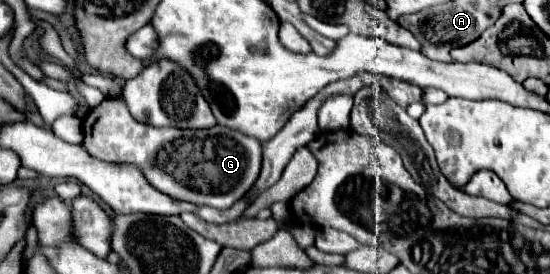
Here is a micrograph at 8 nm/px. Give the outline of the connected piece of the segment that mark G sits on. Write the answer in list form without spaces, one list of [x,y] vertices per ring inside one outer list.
[[[122,97],[104,99],[98,107],[90,109],[82,119],[82,129],[82,145],[92,157],[108,163],[134,163],[158,191],[200,207],[232,207],[252,189],[262,165],[262,145],[256,137],[246,137],[224,125],[210,129],[146,125],[130,115]]]

